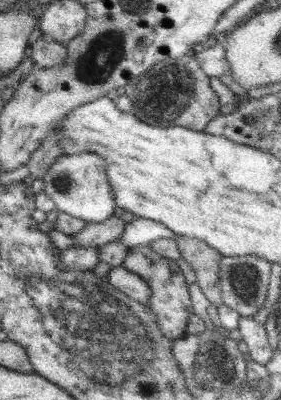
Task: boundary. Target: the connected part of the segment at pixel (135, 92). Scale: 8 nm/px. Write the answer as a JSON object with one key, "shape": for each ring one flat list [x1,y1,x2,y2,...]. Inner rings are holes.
{"shape":[[193,54,156,63,144,74,131,78,121,91,131,99,131,113,157,127,177,125,204,131,209,121,220,114,218,96,209,84,209,76,203,73]]}

